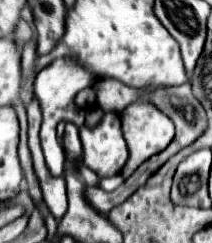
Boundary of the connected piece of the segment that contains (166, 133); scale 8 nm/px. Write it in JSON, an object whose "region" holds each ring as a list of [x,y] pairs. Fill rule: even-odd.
{"region":[[[145,86],[145,88],[139,88],[141,90],[141,96],[131,102],[119,116],[121,116],[121,124],[123,124],[123,136],[125,136],[125,142],[127,142],[127,148],[129,148],[129,160],[121,172],[123,178],[129,178],[147,158],[159,154],[161,150],[165,150],[169,146],[169,142],[173,140],[175,136],[175,128],[173,128],[173,122],[169,120],[169,116],[165,116],[147,96],[159,88],[165,88],[165,86]]]}

